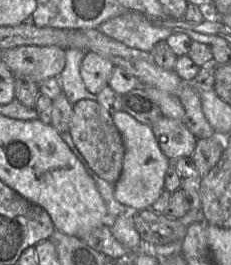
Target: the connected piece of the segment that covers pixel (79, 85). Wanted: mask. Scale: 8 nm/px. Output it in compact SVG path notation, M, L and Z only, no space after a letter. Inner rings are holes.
M67 49L65 52L66 64L58 77L68 101L73 105L82 99L97 101L97 95L86 88L80 73L81 63L86 52L79 49Z

